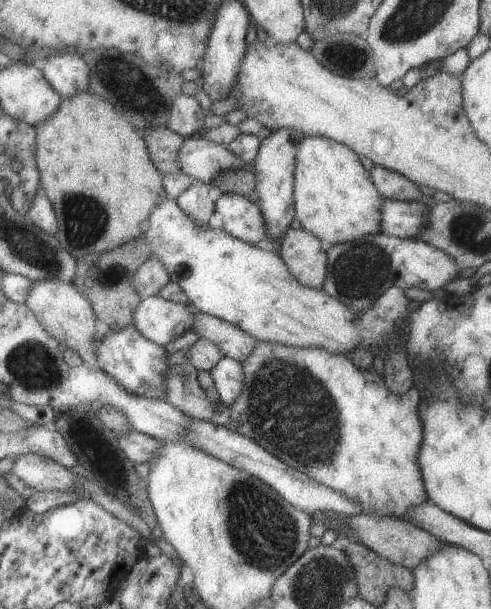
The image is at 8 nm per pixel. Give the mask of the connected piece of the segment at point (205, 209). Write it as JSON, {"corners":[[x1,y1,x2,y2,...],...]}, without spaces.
{"corners":[[194,179,194,185,179,192,176,203,199,226,206,226,214,212,214,203,208,198,209,184]]}

